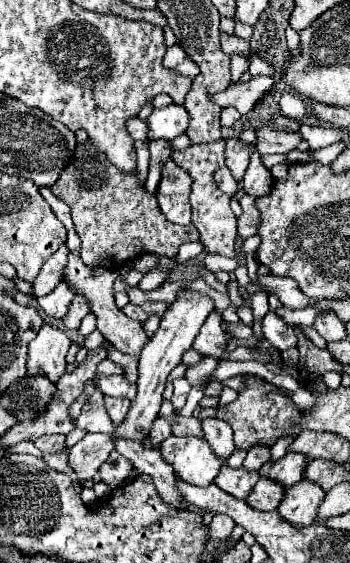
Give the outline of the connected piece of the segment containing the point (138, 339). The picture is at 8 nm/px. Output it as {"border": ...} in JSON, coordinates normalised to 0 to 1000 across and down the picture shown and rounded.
{"border":[[[197,448],[191,455],[191,480],[180,480],[180,501],[191,501],[191,508],[214,519],[214,522],[231,522],[237,529],[249,529],[249,536],[260,536],[260,554],[271,558],[277,565],[277,586],[346,625],[357,629],[374,629],[386,636],[397,636],[409,615],[426,607],[414,590],[409,590],[409,575],[386,575],[374,565],[351,561],[346,551],[329,544],[323,536],[323,501],[334,497],[340,483],[323,483],[323,480],[300,480],[300,476],[260,476],[260,472],[243,472],[237,462],[226,458],[226,451],[209,451]]]}

